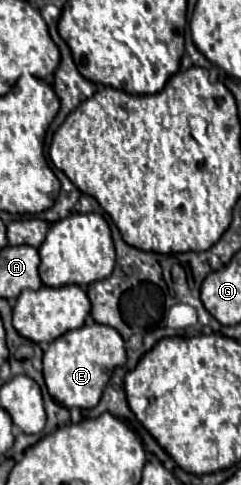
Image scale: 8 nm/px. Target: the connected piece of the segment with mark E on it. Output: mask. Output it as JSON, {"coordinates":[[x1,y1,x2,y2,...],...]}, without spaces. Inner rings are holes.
{"coordinates":[[99,323,83,325,81,329,67,331,49,343,49,349,43,355,45,385,57,405,67,409,91,409,99,403,111,371,115,367,123,367,125,361,125,341,117,329]]}

